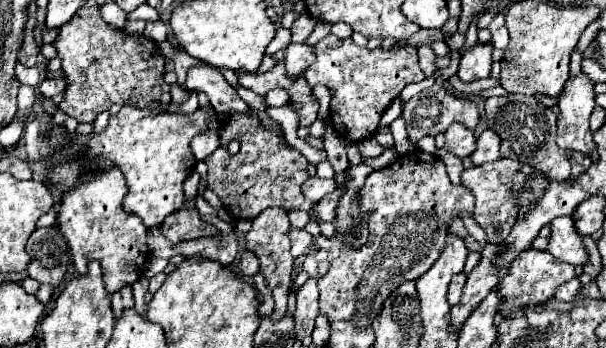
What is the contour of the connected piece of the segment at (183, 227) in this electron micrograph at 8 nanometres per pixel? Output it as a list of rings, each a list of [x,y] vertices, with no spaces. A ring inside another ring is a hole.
[[[192,172],[186,182],[184,182],[184,194],[186,202],[182,204],[180,210],[172,212],[160,226],[162,234],[172,242],[186,242],[186,240],[196,240],[196,238],[220,238],[220,232],[204,222],[196,210],[196,196],[198,196],[198,172]]]

